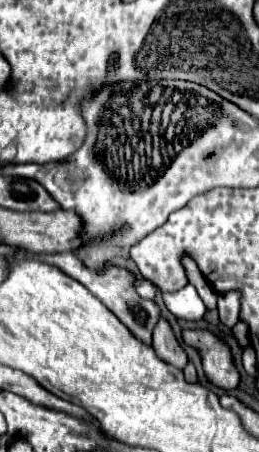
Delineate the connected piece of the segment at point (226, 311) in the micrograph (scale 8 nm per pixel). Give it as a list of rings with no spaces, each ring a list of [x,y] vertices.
[[[229,291],[227,295],[219,295],[219,317],[227,327],[233,327],[239,319],[239,311],[241,311],[239,295],[241,293],[235,291]]]

